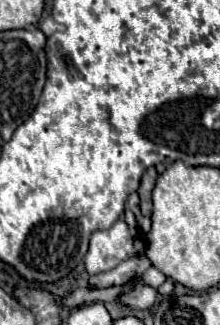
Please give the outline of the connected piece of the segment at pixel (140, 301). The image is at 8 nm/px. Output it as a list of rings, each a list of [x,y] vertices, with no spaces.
[[[142,285],[142,287],[134,289],[134,291],[128,293],[128,295],[122,295],[122,297],[120,297],[120,303],[122,303],[122,305],[132,305],[132,307],[136,307],[136,309],[150,309],[150,307],[156,303],[156,295],[158,295],[156,289]]]

